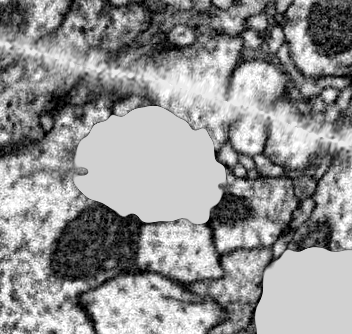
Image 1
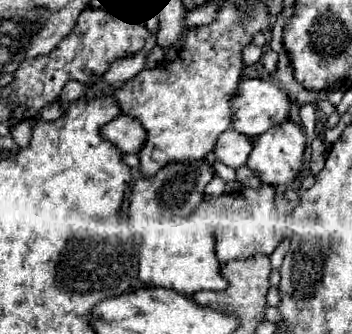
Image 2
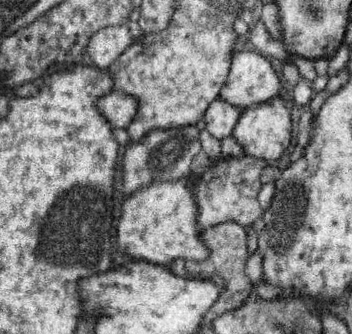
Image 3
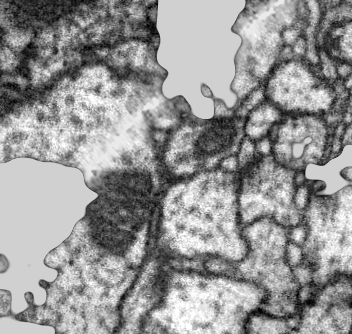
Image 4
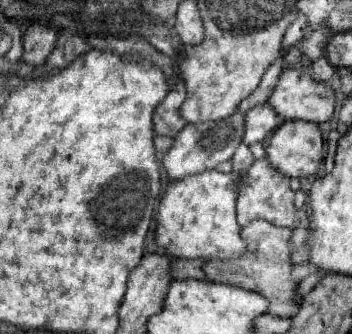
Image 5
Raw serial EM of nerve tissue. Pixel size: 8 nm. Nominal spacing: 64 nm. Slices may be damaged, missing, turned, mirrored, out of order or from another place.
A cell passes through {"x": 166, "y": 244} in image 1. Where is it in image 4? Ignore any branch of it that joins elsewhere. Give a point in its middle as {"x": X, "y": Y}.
{"x": 199, "y": 217}

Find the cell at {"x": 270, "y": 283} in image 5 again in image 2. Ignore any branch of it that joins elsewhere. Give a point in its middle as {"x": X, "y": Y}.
{"x": 248, "y": 279}

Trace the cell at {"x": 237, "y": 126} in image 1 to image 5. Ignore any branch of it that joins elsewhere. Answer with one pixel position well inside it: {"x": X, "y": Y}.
{"x": 260, "y": 120}

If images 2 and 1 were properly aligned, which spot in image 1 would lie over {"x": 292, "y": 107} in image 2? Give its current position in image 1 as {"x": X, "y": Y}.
{"x": 297, "y": 90}

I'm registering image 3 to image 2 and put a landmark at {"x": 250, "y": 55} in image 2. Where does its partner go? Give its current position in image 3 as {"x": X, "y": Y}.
{"x": 233, "y": 28}

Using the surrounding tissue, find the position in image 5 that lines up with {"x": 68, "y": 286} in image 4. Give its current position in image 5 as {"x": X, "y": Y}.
{"x": 62, "y": 292}

